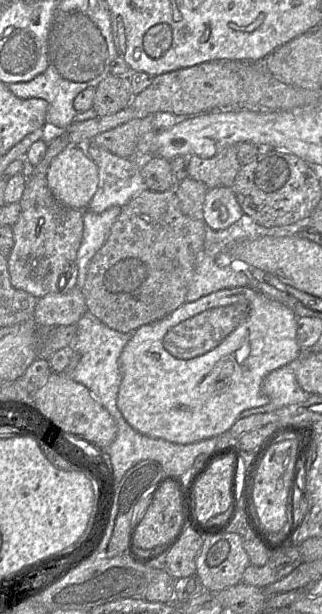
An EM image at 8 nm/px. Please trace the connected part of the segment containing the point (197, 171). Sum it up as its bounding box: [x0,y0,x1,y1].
[188,145,241,189]

